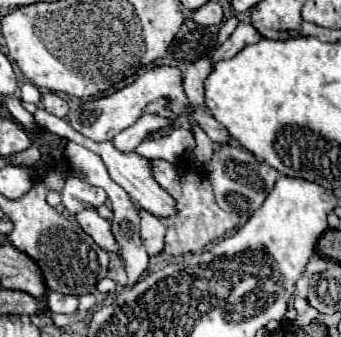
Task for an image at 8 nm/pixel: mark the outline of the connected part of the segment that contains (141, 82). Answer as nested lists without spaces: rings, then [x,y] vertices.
[[[158,65],[148,69],[146,73],[142,73],[134,83],[114,91],[112,95],[100,97],[100,99],[90,99],[86,101],[82,107],[74,109],[68,113],[68,123],[80,131],[82,135],[96,139],[96,141],[110,141],[114,139],[116,133],[120,133],[122,129],[130,127],[138,117],[142,117],[144,113],[150,115],[158,115],[158,117],[188,117],[194,125],[198,125],[212,141],[216,143],[228,143],[230,135],[226,131],[226,127],[222,123],[218,123],[216,119],[212,119],[212,115],[208,115],[206,107],[190,107],[190,101],[184,93],[182,87],[182,71],[178,67],[172,65]]]

